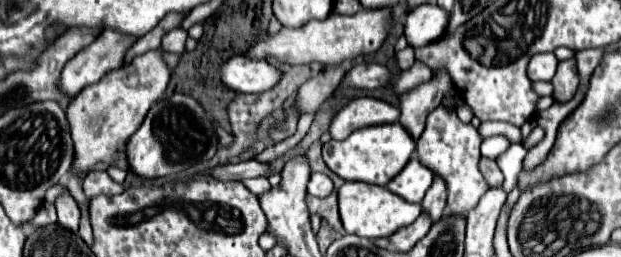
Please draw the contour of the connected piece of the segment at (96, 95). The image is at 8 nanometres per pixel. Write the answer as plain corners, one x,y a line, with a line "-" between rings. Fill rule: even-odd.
162,48
148,50
146,54
132,58
132,62
128,66
110,70
100,82
86,86
78,96
74,96
74,100
66,108
66,116
70,122
70,132
72,132
74,150
76,150
72,168
78,174
92,170
92,166
96,162
114,164
118,146
126,144
126,140
142,124
150,106
158,98
162,98
162,94
166,92
168,80
170,80
170,68
166,66
162,56
164,56
-
132,72
138,74
138,84
128,86
128,84
124,84
124,76
132,74

